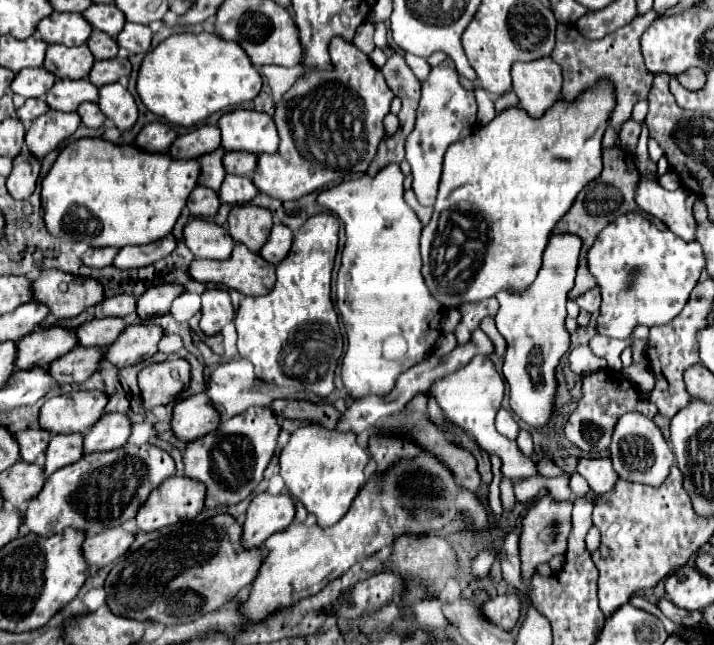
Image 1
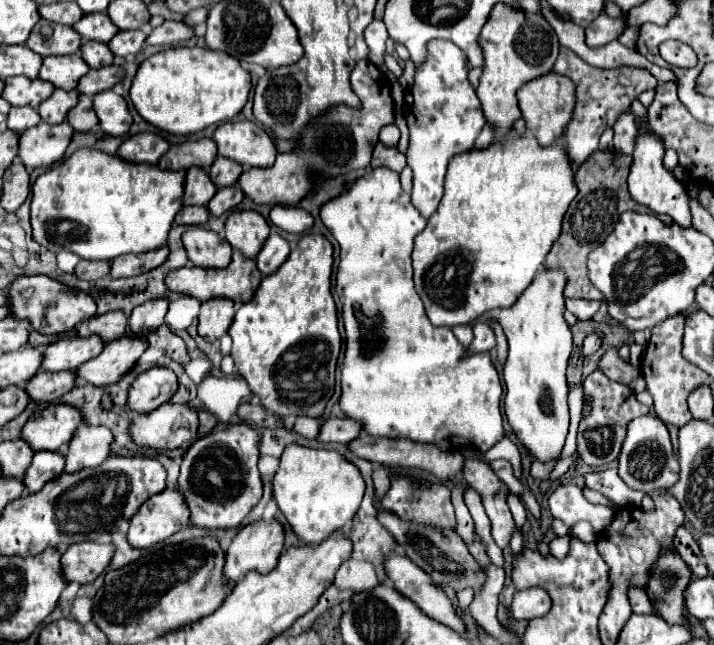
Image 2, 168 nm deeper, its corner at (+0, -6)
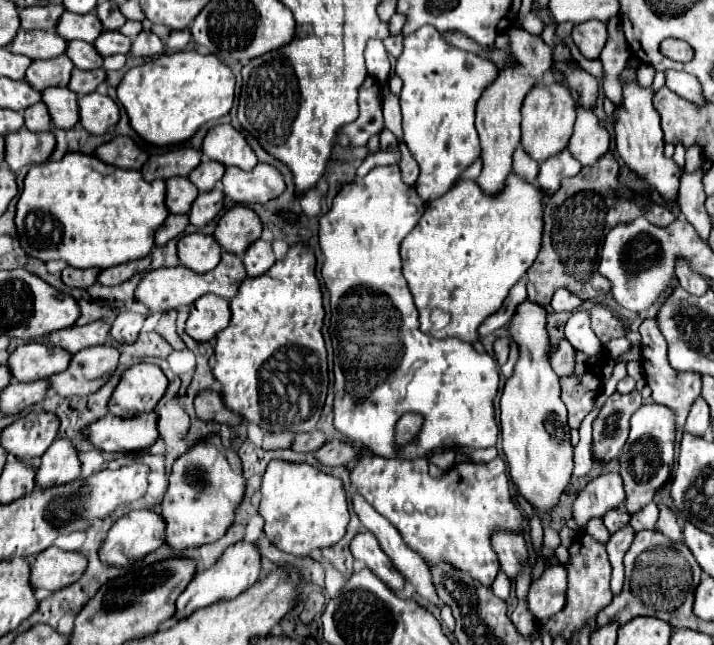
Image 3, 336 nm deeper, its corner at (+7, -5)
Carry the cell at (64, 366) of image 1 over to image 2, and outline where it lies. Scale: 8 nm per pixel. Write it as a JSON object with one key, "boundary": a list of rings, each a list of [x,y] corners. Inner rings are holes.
{"boundary":[[[36,372],[26,386],[34,402],[54,402],[76,386],[76,372]]]}

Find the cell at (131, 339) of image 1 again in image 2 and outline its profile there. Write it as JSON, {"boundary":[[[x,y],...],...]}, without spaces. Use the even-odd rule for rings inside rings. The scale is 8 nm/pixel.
{"boundary":[[[122,336],[118,340],[108,342],[102,354],[88,360],[88,364],[82,364],[76,374],[80,380],[86,380],[94,386],[116,384],[126,372],[132,370],[132,366],[146,352],[146,348],[148,342],[144,338]]]}

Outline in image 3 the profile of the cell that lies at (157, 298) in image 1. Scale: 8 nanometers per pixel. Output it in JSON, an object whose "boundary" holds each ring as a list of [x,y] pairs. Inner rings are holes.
{"boundary":[[[131,311],[119,313],[115,317],[115,321],[111,323],[109,335],[119,343],[127,343],[127,345],[135,343],[145,319],[147,319],[147,315],[141,315],[141,313],[131,313]]]}

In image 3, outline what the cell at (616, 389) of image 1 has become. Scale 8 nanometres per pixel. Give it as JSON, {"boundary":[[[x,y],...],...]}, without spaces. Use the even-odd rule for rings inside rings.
{"boundary":[[[615,391],[605,401],[593,421],[593,451],[599,459],[611,461],[619,457],[629,435],[629,419],[641,405],[643,399],[639,391],[627,395]]]}

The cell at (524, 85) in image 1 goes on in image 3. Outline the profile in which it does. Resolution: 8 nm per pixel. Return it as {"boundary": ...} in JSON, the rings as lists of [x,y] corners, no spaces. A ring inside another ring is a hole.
{"boundary":[[[541,83],[541,85],[535,85],[529,95],[525,97],[523,101],[523,107],[521,107],[521,113],[523,113],[523,121],[521,121],[521,129],[523,129],[523,137],[521,137],[521,145],[525,149],[525,153],[529,157],[533,157],[539,165],[561,153],[571,135],[573,135],[573,123],[575,123],[575,101],[571,97],[571,93],[559,85],[559,83]]]}

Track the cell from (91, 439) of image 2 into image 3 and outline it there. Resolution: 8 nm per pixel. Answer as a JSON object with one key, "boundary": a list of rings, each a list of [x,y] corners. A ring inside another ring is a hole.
{"boundary":[[[57,439],[41,457],[35,473],[37,489],[49,489],[55,485],[71,483],[79,477],[81,463],[75,447],[67,439]]]}

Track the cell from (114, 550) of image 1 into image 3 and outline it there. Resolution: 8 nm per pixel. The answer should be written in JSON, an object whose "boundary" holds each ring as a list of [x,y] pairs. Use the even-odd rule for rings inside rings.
{"boundary":[[[49,547],[31,561],[29,583],[35,589],[59,591],[75,583],[85,571],[85,557],[77,551]]]}

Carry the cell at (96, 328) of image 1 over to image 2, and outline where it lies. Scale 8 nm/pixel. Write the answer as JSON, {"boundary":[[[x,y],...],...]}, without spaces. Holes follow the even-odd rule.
{"boundary":[[[64,336],[50,344],[44,352],[42,368],[48,372],[76,370],[80,364],[98,356],[104,350],[104,340],[100,336]]]}

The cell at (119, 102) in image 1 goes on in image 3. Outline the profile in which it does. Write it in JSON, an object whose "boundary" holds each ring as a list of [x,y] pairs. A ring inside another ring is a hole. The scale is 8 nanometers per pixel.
{"boundary":[[[89,93],[79,99],[79,121],[89,133],[103,135],[107,133],[109,125],[117,125],[119,107],[107,95]]]}

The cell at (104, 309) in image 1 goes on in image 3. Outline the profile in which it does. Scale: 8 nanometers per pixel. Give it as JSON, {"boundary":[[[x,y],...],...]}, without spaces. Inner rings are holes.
{"boundary":[[[95,321],[83,327],[69,327],[69,329],[61,329],[49,335],[47,345],[51,347],[63,347],[65,351],[69,351],[71,355],[91,347],[91,345],[103,345],[107,341],[109,335],[109,325],[103,321]]]}

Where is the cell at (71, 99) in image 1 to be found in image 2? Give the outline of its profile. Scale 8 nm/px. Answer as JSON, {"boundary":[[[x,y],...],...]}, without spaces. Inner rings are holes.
{"boundary":[[[56,88],[54,94],[38,106],[38,112],[40,112],[42,120],[48,122],[48,124],[60,124],[60,122],[64,122],[66,114],[70,112],[70,108],[74,108],[78,96],[80,96],[78,90],[60,92],[60,88]]]}

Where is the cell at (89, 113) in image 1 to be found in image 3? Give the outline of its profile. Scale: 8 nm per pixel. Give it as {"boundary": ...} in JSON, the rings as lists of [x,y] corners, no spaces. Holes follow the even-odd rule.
{"boundary":[[[47,87],[41,93],[41,101],[45,103],[51,123],[59,129],[71,129],[79,123],[79,105],[77,95],[67,87]]]}

